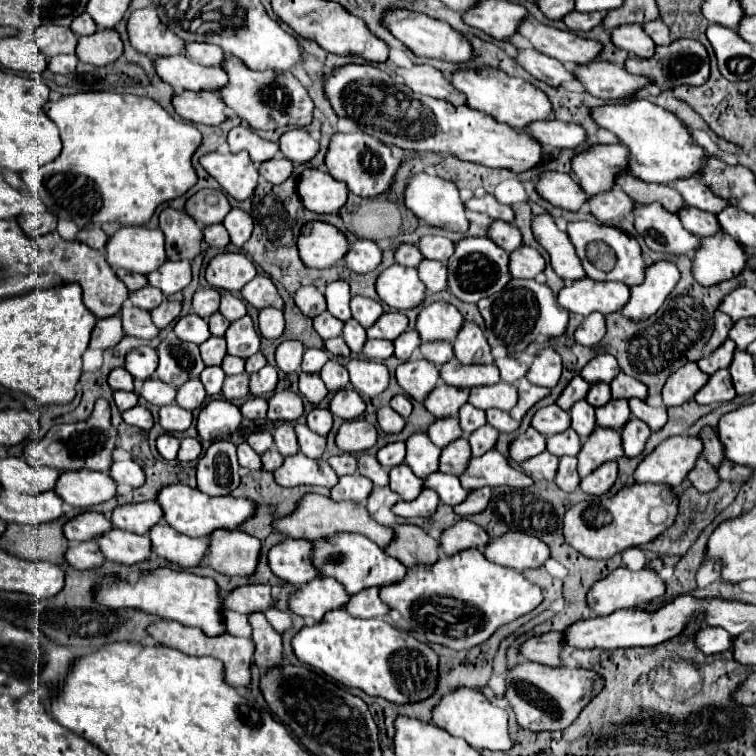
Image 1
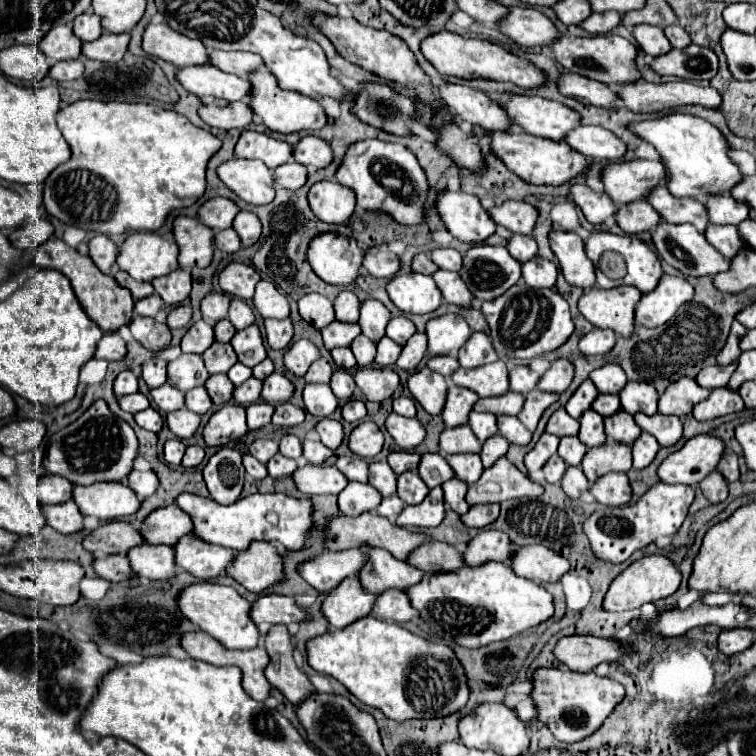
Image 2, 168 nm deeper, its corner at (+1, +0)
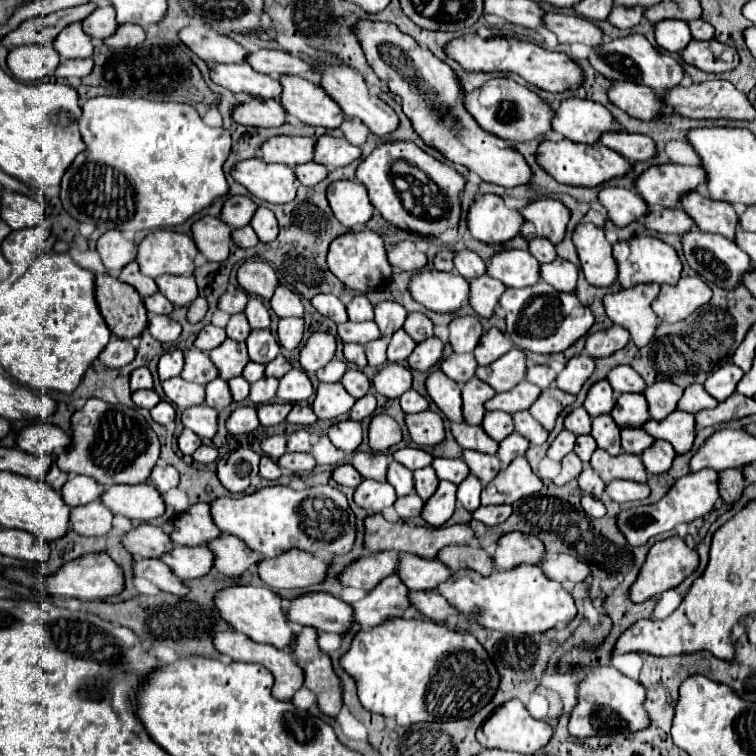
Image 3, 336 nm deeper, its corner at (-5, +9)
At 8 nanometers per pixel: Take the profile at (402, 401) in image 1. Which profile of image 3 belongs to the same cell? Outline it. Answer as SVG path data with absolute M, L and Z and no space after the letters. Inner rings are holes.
M414 389L406 391L400 397L400 405L402 405L404 413L420 413L420 411L426 411L428 409L428 401L422 395L418 395Z

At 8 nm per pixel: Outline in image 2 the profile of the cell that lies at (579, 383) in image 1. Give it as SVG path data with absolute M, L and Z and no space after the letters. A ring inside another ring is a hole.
M584 380L580 384L580 388L572 394L572 398L568 400L566 404L566 412L572 416L572 418L580 418L586 410L592 408L592 402L596 400L598 396L598 388L592 384L592 380Z

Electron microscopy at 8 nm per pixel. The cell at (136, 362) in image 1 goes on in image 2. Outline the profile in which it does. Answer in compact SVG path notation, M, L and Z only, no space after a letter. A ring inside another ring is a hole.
M152 358L142 366L142 378L150 388L158 388L166 382L166 360L162 358Z

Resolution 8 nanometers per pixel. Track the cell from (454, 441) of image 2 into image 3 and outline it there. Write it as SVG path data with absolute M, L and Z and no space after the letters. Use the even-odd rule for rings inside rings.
M452 423L450 431L462 449L474 449L474 451L482 451L482 453L496 453L498 451L498 443L492 441L480 425Z

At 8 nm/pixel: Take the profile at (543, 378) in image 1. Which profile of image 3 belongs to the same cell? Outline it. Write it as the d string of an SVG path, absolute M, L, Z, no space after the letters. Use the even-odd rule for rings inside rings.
M580 353L572 357L562 369L562 373L556 377L556 387L576 395L582 389L584 381L592 375L592 371L594 371L594 359L588 357L586 353Z

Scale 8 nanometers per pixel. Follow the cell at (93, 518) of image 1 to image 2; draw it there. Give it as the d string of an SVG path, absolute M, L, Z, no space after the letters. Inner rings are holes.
M112 520L98 526L86 540L84 548L98 558L112 554L128 554L134 546L144 544L142 534L128 522Z

